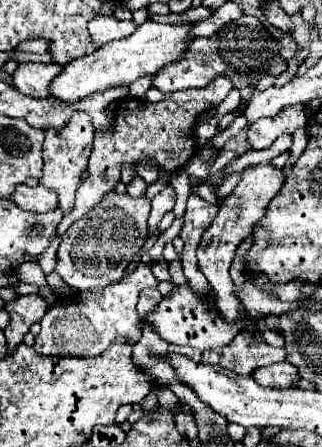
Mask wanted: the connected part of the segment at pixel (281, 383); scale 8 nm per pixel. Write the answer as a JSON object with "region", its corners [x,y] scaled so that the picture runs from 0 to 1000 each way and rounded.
{"region":[[[857,810],[839,819],[795,823],[783,832],[783,846],[826,868],[913,868],[919,855],[932,850],[919,823],[894,810]]]}

